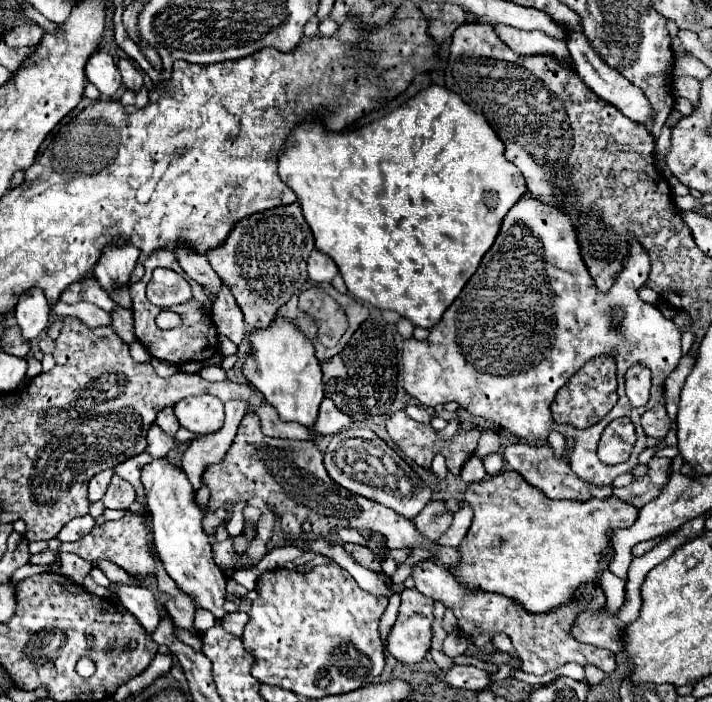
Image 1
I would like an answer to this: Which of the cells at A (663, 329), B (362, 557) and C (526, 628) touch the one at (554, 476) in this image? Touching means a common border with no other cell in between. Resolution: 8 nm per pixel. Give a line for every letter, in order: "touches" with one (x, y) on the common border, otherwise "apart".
A: touches (577, 474)
B: apart
C: apart

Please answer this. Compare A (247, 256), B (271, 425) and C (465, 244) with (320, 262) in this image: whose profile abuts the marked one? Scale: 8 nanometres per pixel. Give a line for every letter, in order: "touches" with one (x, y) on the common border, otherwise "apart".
A: touches (306, 264)
B: apart
C: touches (328, 256)

